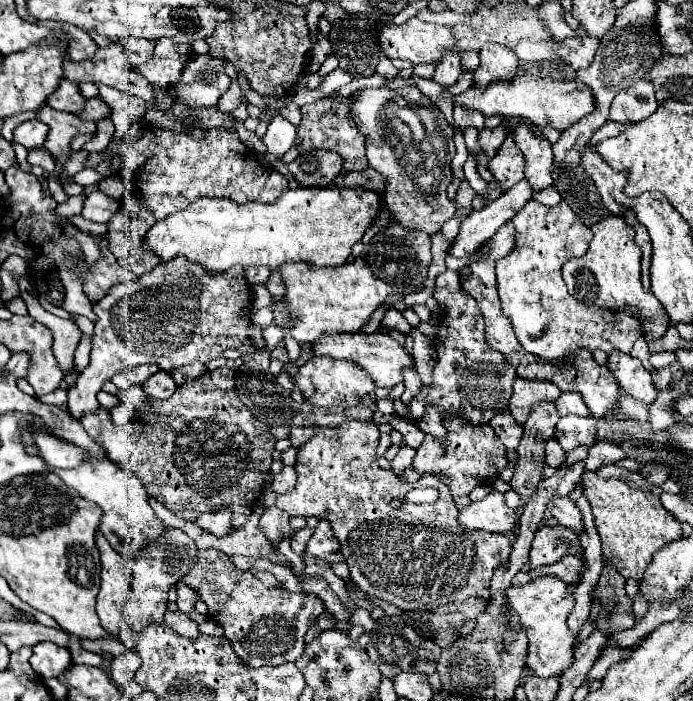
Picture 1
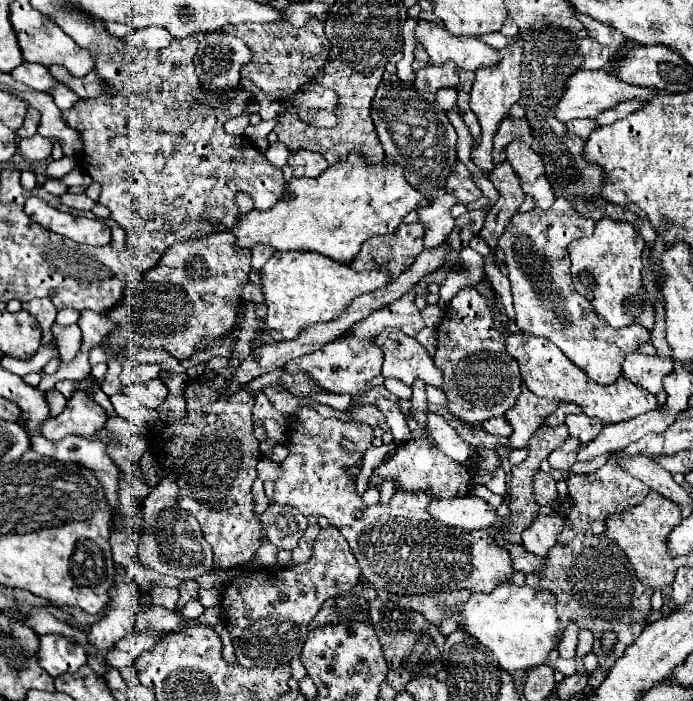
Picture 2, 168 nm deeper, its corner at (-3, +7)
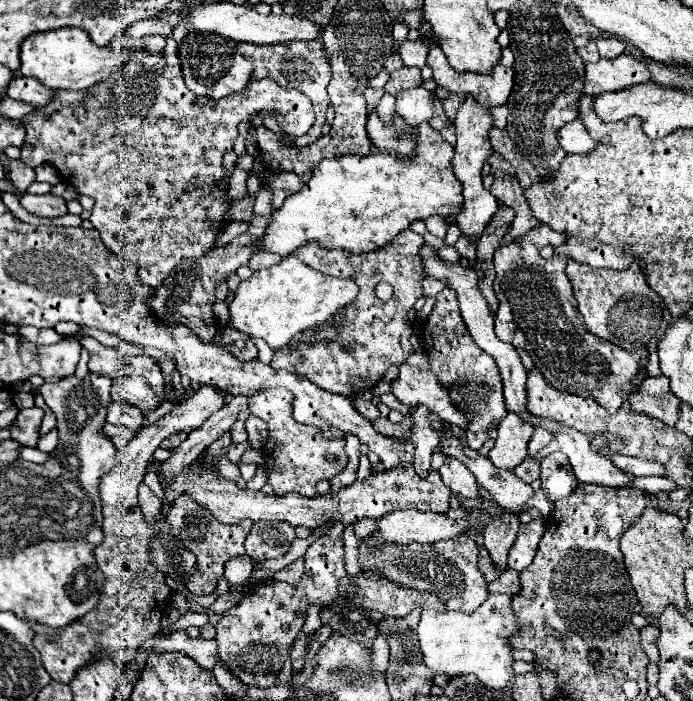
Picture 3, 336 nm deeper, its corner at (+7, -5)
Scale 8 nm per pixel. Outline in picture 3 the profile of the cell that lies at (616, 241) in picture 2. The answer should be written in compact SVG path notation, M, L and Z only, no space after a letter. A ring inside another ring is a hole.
M568 260L566 276L572 282L572 290L578 302L578 310L584 316L586 328L624 350L644 348L656 334L664 310L662 298L648 286L646 276L640 272L638 262L632 262L626 270L616 272L610 268L590 268Z

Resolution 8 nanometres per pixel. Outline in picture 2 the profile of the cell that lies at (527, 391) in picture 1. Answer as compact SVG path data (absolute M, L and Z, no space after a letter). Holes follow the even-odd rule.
M522 388L516 406L504 414L512 426L512 434L508 436L510 448L524 448L532 434L556 408L558 400L540 400L538 396L532 396L528 388Z

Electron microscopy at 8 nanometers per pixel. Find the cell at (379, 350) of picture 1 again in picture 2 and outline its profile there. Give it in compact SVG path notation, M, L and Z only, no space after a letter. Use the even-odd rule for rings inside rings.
M388 328L376 338L376 344L384 352L384 378L398 378L406 386L414 380L422 380L424 384L442 390L442 372L436 370L430 354L414 338Z

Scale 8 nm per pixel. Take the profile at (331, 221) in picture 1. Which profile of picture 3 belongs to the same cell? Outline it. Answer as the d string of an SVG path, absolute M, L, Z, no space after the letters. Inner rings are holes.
M430 122L420 124L418 134L418 150L414 156L406 160L398 160L392 152L378 152L368 156L336 156L334 160L322 160L312 178L302 186L300 192L288 196L272 216L266 234L258 238L256 250L262 248L266 252L274 252L280 258L290 256L302 244L322 244L322 248L338 248L348 254L366 254L384 248L398 236L402 230L410 226L412 220L426 220L430 216L456 216L458 208L462 208L462 186L454 176L450 162L454 156L454 148L442 140L438 130L430 126Z

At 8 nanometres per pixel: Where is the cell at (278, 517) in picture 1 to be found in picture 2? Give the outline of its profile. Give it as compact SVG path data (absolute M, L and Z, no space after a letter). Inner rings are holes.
M270 504L262 512L260 522L266 530L268 540L282 550L296 548L308 526L308 520L300 512L296 512L296 508L284 508L282 504Z

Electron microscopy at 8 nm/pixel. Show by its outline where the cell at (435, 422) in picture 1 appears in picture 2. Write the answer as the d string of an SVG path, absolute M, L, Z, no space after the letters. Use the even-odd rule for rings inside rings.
M428 412L428 432L436 438L438 448L456 464L464 464L472 458L474 448L464 442L456 430L440 416L440 414L432 414Z

